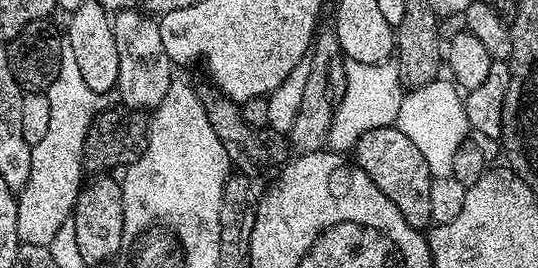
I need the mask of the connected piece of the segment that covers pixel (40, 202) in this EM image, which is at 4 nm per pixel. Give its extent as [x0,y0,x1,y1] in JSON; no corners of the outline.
[17,47,98,245]

